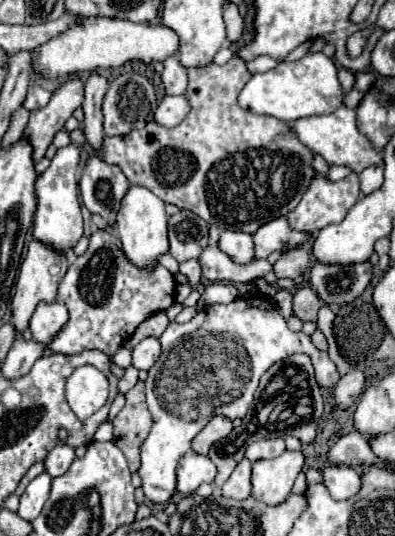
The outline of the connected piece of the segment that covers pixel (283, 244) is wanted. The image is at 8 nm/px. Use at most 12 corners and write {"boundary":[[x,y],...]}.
{"boundary":[[286,217],[254,233],[256,259],[272,251],[304,245],[312,233],[300,233]]}

